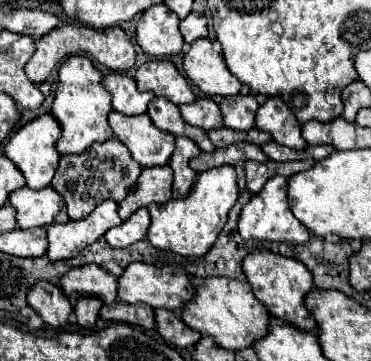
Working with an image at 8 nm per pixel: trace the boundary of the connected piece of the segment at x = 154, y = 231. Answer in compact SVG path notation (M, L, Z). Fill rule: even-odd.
M219 166L199 174L193 192L183 200L169 200L165 204L151 204L151 226L147 238L153 248L169 250L179 256L205 256L223 230L229 210L239 198L237 176L231 166Z

